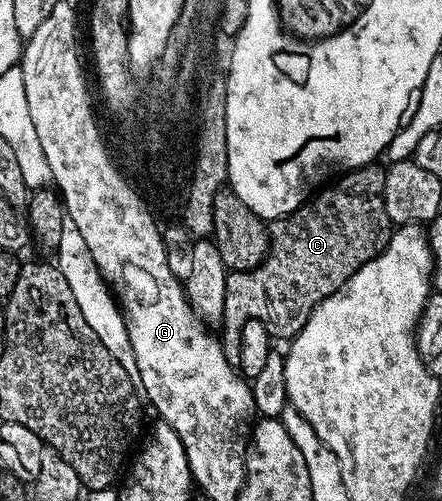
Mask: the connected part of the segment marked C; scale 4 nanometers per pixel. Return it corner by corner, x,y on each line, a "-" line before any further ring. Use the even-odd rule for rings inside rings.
372,162
339,174
333,182
317,192
319,195
315,199
313,196
284,218
273,220
268,227
270,248
264,261
252,271
230,271
227,274
220,342
229,364
236,367
240,363
240,332
245,322
254,319
260,321
275,340
293,339
300,329
304,329
310,313
316,309
316,305
320,305
320,301
332,297
332,293
339,291
364,264
376,258
389,245
392,224
388,209
384,209
386,167
378,166
377,162

